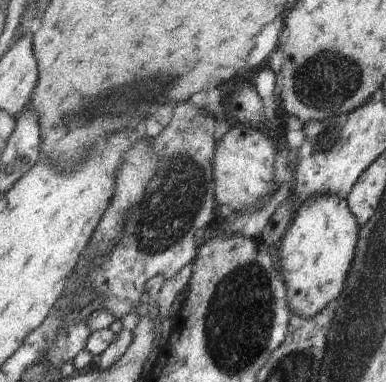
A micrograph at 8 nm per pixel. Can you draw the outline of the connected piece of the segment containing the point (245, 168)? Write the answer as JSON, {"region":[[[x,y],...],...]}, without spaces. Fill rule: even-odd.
{"region":[[[231,123],[230,130],[216,142],[214,150],[213,174],[215,200],[230,212],[244,212],[260,209],[276,194],[276,149],[273,142],[257,128],[241,123]]]}

